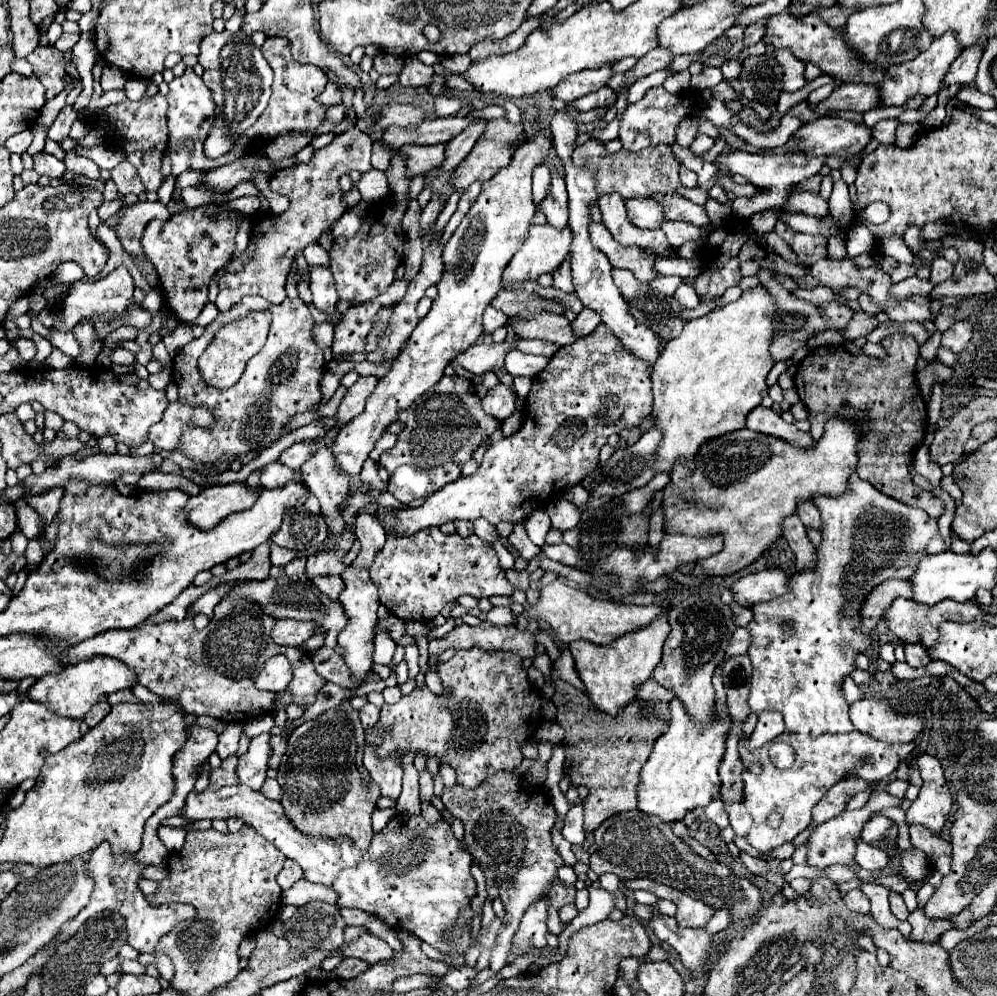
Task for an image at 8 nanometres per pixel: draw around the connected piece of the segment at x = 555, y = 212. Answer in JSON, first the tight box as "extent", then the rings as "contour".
{"extent":[541,172,567,230],"contour":[[[561,172],[551,176],[551,194],[541,200],[541,212],[547,216],[547,224],[553,228],[563,230],[567,226],[567,190]]]}

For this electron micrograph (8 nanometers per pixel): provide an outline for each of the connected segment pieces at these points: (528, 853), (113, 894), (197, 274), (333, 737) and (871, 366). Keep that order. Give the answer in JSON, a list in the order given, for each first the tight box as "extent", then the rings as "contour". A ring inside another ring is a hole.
[{"extent":[441,770,563,972],"contour":[[[517,770],[497,772],[489,776],[479,788],[465,790],[463,786],[447,788],[441,796],[445,808],[463,822],[465,842],[469,852],[483,868],[491,868],[499,886],[499,896],[505,906],[503,926],[497,934],[497,946],[491,950],[493,972],[499,972],[507,964],[507,952],[519,920],[525,910],[541,900],[551,888],[557,868],[563,866],[563,858],[551,844],[551,828],[555,824],[555,808],[551,796],[533,784],[529,784]]]},{"extent":[55,842,197,952],"contour":[[[103,842],[99,848],[95,848],[91,852],[91,858],[87,860],[87,866],[85,866],[87,874],[95,882],[91,898],[89,898],[89,904],[75,918],[71,918],[71,922],[67,922],[67,926],[63,926],[63,930],[57,934],[55,940],[57,942],[67,942],[81,928],[81,924],[85,920],[93,918],[97,912],[113,910],[113,912],[117,912],[117,914],[121,914],[125,918],[127,932],[129,932],[129,944],[139,952],[155,952],[155,944],[159,942],[161,936],[165,936],[169,930],[173,930],[175,924],[193,918],[197,912],[195,912],[193,906],[184,903],[171,903],[164,905],[164,908],[151,906],[145,900],[145,896],[139,892],[139,888],[137,888],[137,880],[141,878],[143,868],[145,866],[139,864],[131,854],[123,854],[123,856],[113,858],[111,848],[107,846],[107,842]]]},{"extent":[141,210,237,322],"contour":[[[199,210],[177,214],[169,222],[153,220],[147,224],[141,244],[145,256],[153,262],[169,310],[183,322],[193,322],[207,304],[207,286],[211,276],[223,268],[235,250],[237,228],[229,216],[207,216]]]},{"extent":[277,710,379,850],"contour":[[[329,710],[317,720],[309,720],[295,728],[289,736],[289,750],[281,758],[277,782],[281,786],[281,804],[291,824],[303,832],[323,838],[347,836],[367,850],[373,838],[371,812],[379,800],[379,788],[375,782],[367,786],[355,766],[357,742],[353,726],[343,712]]]},{"extent":[795,334,945,518],"contour":[[[891,334],[881,342],[887,350],[887,358],[871,358],[871,356],[853,356],[851,352],[845,352],[843,346],[821,346],[811,350],[795,372],[795,388],[799,398],[809,410],[809,422],[811,422],[811,438],[819,440],[823,436],[823,426],[831,414],[841,414],[843,418],[857,418],[863,426],[863,442],[859,442],[859,464],[855,472],[859,478],[873,484],[877,490],[881,490],[885,496],[895,498],[897,502],[903,502],[907,506],[923,508],[929,516],[939,518],[945,512],[945,506],[939,498],[935,498],[931,492],[925,492],[913,484],[913,476],[909,470],[909,458],[915,454],[915,450],[921,446],[925,430],[927,430],[927,408],[921,398],[921,392],[915,382],[917,372],[917,356],[919,356],[919,344],[913,336],[907,334]],[[879,440],[885,440],[885,448],[879,452]]]}]

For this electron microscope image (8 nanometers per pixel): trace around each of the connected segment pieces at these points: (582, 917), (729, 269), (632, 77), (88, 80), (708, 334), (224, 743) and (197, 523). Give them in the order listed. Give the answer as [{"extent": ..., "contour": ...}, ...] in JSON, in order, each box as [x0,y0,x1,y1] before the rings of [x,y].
[{"extent":[559,888,613,948],"contour":[[[589,888],[589,906],[579,912],[577,918],[569,922],[569,926],[559,934],[559,948],[567,948],[567,940],[571,934],[575,934],[581,926],[589,926],[595,922],[601,922],[609,916],[613,910],[613,896],[603,888]]]},{"extent":[699,258,741,302],"contour":[[[731,258],[729,262],[725,262],[721,268],[717,268],[711,274],[711,282],[709,282],[709,292],[699,296],[703,302],[709,302],[717,296],[723,296],[723,292],[731,286],[737,286],[741,282],[741,272],[739,272],[739,258]]]},{"extent":[615,46,673,100],"contour":[[[657,46],[655,50],[651,50],[651,52],[647,52],[647,54],[645,54],[643,58],[639,58],[637,64],[627,72],[627,80],[615,90],[615,100],[617,100],[617,96],[621,94],[623,88],[629,88],[631,84],[635,84],[637,80],[649,76],[649,74],[655,72],[655,70],[665,70],[665,66],[669,64],[671,58],[673,58],[671,52],[665,50],[665,48],[659,48],[659,46]]]},{"extent":[73,46,99,112],"contour":[[[75,46],[73,48],[73,62],[75,62],[75,68],[79,72],[79,78],[83,82],[83,92],[79,94],[79,98],[77,98],[75,106],[73,106],[75,112],[87,108],[87,104],[91,100],[91,94],[93,94],[91,68],[97,62],[97,56],[99,56],[99,52],[93,46]]]},{"extent":[653,286,775,474],"contour":[[[759,286],[743,292],[737,302],[687,322],[683,334],[669,340],[653,366],[653,412],[663,438],[655,450],[655,472],[671,474],[677,462],[693,470],[695,454],[709,438],[745,428],[747,414],[761,404],[765,378],[773,368],[769,344],[773,336],[775,300]]]},{"extent":[217,722,243,758],"contour":[[[229,722],[225,726],[225,730],[219,734],[219,744],[217,744],[217,752],[221,758],[229,758],[231,754],[237,752],[241,732],[243,732],[243,728],[239,722]]]},{"extent":[183,482,261,530],"contour":[[[241,482],[211,486],[201,494],[191,496],[183,508],[183,514],[187,514],[187,522],[191,522],[191,526],[199,530],[211,530],[229,514],[251,508],[259,496],[259,490],[261,488],[251,490]]]}]

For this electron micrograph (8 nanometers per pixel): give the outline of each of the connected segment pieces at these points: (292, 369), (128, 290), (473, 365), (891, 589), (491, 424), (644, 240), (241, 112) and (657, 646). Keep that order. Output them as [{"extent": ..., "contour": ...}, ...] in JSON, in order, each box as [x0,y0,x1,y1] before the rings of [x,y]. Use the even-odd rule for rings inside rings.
[{"extent":[173,296,325,464],"contour":[[[245,296],[241,304],[233,306],[229,312],[219,314],[215,322],[205,328],[205,334],[201,338],[195,338],[191,344],[183,346],[179,356],[173,358],[173,382],[179,386],[179,400],[187,406],[205,406],[213,414],[215,426],[201,428],[195,424],[187,424],[177,450],[189,460],[203,464],[213,464],[217,460],[233,462],[241,454],[259,452],[267,444],[277,442],[287,432],[287,426],[295,414],[313,410],[321,400],[319,380],[325,372],[323,352],[311,340],[313,324],[315,322],[311,318],[311,312],[301,298],[287,298],[279,306],[273,306],[261,296]],[[261,308],[267,308],[273,314],[269,338],[263,350],[247,362],[245,374],[233,388],[219,390],[207,386],[197,364],[199,356],[207,348],[207,342],[211,342],[211,338],[215,336],[215,330],[219,330],[219,326],[225,326],[227,322],[233,322],[235,318],[247,316],[251,310]]]},{"extent":[53,268,135,332],"contour":[[[117,268],[107,278],[91,282],[89,288],[85,288],[85,282],[75,282],[59,306],[53,328],[61,330],[61,332],[69,332],[81,318],[91,318],[95,314],[103,314],[103,318],[111,318],[111,314],[123,314],[123,310],[127,310],[127,306],[131,306],[131,302],[135,302],[133,290],[135,290],[133,280],[125,268]]]},{"extent":[455,342,515,386],"contour":[[[515,342],[513,344],[473,344],[471,348],[467,348],[463,354],[457,354],[455,356],[455,362],[469,370],[471,374],[483,374],[483,372],[495,372],[499,376],[499,380],[507,386],[513,386],[513,376],[505,372],[505,366],[503,366],[503,360],[505,360],[505,354],[509,350],[515,348]]]},{"extent":[859,578,913,634],"contour":[[[893,578],[893,580],[881,582],[875,590],[871,590],[871,594],[867,594],[863,602],[863,610],[861,610],[863,626],[859,626],[859,630],[863,630],[863,634],[869,634],[897,596],[905,596],[905,598],[913,596],[913,586],[909,580]]]},{"extent":[379,374,501,504],"contour":[[[457,374],[443,376],[427,394],[403,410],[399,420],[405,422],[405,430],[399,434],[395,448],[385,452],[379,462],[389,470],[389,492],[403,504],[415,498],[427,498],[457,480],[463,464],[479,448],[483,438],[501,426],[481,410],[481,400],[471,380]]]},{"extent":[597,194,667,248],"contour":[[[605,194],[597,200],[597,206],[603,214],[605,228],[613,234],[619,246],[645,248],[649,244],[655,248],[663,248],[667,244],[665,234],[661,230],[641,230],[627,220],[627,210],[621,194]]]},{"extent":[199,30,273,158],"contour":[[[227,30],[213,32],[201,42],[199,64],[205,68],[203,82],[213,92],[215,98],[215,124],[205,142],[205,154],[209,158],[219,158],[231,150],[237,136],[243,134],[253,122],[263,114],[271,96],[273,70],[263,58],[261,50],[243,32],[231,34]]]},{"extent":[569,606,669,716],"contour":[[[663,606],[663,614],[651,622],[651,626],[643,626],[643,630],[635,630],[631,634],[623,634],[623,638],[615,638],[611,646],[595,646],[587,640],[575,640],[569,644],[569,650],[575,658],[575,666],[579,678],[587,686],[587,696],[593,706],[605,714],[617,716],[633,698],[637,688],[651,678],[655,666],[661,662],[663,642],[669,634],[667,622],[667,606]]]}]

